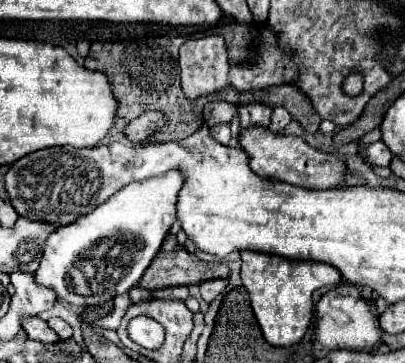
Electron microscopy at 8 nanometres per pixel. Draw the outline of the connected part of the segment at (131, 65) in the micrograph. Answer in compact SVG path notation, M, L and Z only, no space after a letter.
M110 24L106 30L102 30L102 40L96 40L90 46L90 56L86 58L86 68L92 72L102 72L108 78L108 84L112 86L112 94L118 102L116 116L128 116L130 112L138 110L156 110L162 112L166 118L166 126L160 132L154 132L146 138L146 142L170 142L170 140L184 140L190 134L194 134L202 124L202 106L196 106L196 100L188 100L180 88L180 68L178 68L178 48L184 44L184 36L170 36L172 28L178 28L178 34L182 32L180 26L164 26L164 24Z

